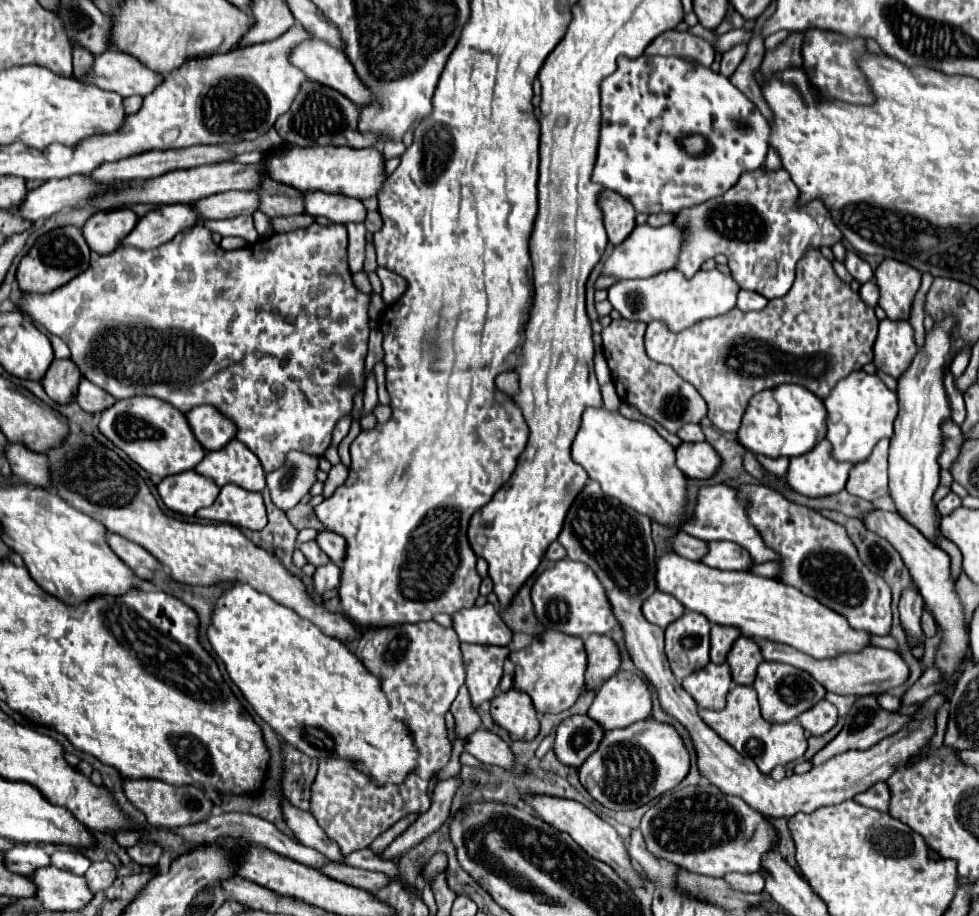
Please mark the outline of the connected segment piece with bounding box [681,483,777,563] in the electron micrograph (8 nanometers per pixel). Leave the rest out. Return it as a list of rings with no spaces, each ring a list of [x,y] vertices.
[[[721,483],[721,485],[705,485],[705,487],[699,487],[699,491],[697,491],[697,505],[695,505],[693,517],[687,519],[681,525],[681,529],[685,533],[697,537],[697,539],[703,539],[703,541],[721,541],[721,539],[723,541],[733,541],[733,543],[741,545],[743,549],[747,549],[755,563],[777,561],[777,555],[763,545],[763,539],[757,535],[755,527],[745,517],[745,507],[737,499],[735,489],[729,487],[729,485],[723,485]]]

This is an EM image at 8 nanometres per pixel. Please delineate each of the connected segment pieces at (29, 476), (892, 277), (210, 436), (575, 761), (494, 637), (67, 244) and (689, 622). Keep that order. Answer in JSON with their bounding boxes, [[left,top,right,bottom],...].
[[5,443,49,489],[875,259,921,321],[187,405,237,451],[553,715,601,769],[453,603,513,645],[17,227,89,293],[665,611,709,681]]

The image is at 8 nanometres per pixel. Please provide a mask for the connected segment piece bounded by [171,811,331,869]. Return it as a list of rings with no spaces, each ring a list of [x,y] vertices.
[[[219,811],[219,813],[209,813],[209,817],[205,817],[205,821],[199,821],[199,825],[187,825],[187,827],[181,827],[181,829],[171,829],[171,833],[175,835],[181,835],[181,839],[185,839],[187,843],[207,843],[207,841],[217,841],[221,835],[223,837],[249,837],[249,841],[253,843],[261,843],[265,845],[267,849],[283,855],[283,857],[291,857],[293,861],[301,861],[301,863],[307,863],[315,869],[321,869],[323,865],[331,863],[325,855],[317,853],[315,849],[309,849],[305,845],[301,845],[299,841],[295,839],[289,839],[287,835],[283,835],[281,831],[277,831],[273,827],[273,823],[261,819],[261,817],[253,817],[253,815],[243,815],[243,813],[225,813],[225,811]]]

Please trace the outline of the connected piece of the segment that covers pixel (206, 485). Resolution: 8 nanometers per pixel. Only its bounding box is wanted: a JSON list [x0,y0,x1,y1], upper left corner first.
[157,471,219,515]

